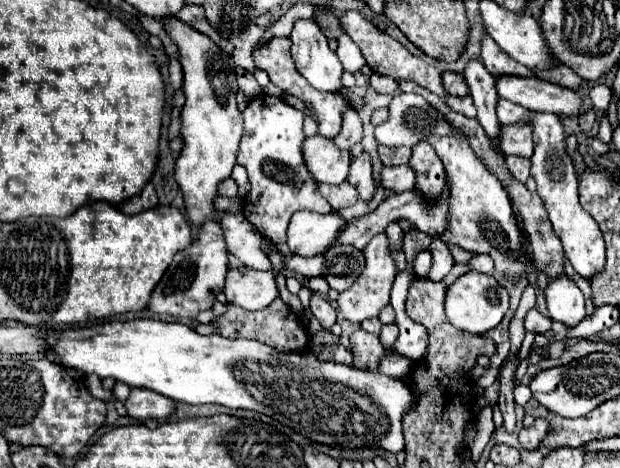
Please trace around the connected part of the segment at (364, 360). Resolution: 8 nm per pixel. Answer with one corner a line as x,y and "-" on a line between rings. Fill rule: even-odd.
357,330
353,332
353,366
357,370
367,370
367,372
379,372
381,358
385,358
389,352
383,348
379,338
375,334

